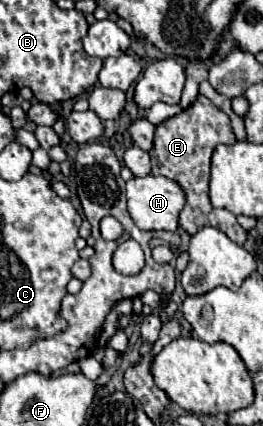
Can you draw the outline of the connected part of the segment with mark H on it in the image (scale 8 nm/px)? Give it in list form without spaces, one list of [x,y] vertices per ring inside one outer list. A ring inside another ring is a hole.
[[[145,175],[145,177],[133,177],[127,181],[127,207],[129,215],[135,221],[139,229],[145,231],[177,231],[179,227],[179,211],[185,205],[185,195],[183,189],[167,179],[167,177],[155,177],[155,175]]]

